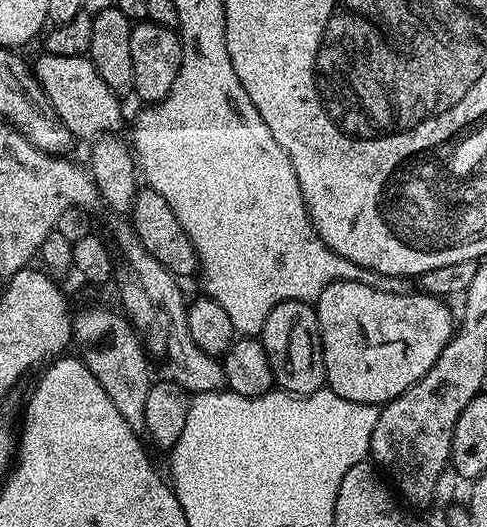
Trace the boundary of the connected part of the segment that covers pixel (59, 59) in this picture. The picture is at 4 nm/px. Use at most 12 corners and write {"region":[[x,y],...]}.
{"region":[[49,52],[34,75],[72,138],[114,134],[121,97],[90,56]]}

